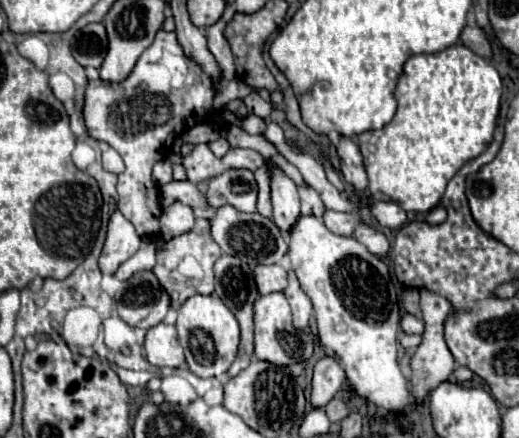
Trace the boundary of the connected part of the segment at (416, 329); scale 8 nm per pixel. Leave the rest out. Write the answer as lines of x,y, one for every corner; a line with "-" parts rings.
404,313
404,317
402,317
402,329
406,333
410,333
410,335
422,335
424,323
420,319
416,319
414,315
410,315
410,313

